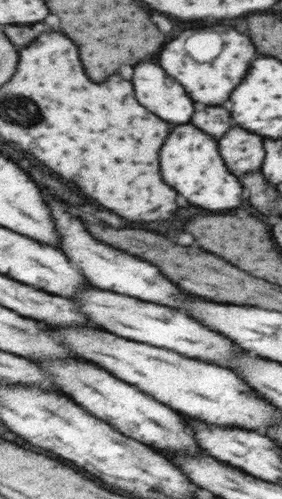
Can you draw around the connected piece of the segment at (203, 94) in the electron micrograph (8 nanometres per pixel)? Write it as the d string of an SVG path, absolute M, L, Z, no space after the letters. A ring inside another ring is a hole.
M213 27L215 33L221 33L221 41L223 47L219 51L219 55L215 55L215 63L197 63L193 57L189 57L185 53L185 39L189 35L193 35L193 31L183 31L179 37L175 37L173 41L167 43L167 49L163 49L163 53L159 53L159 65L163 65L163 69L167 69L167 73L171 73L171 77L175 77L177 81L183 81L183 85L187 85L187 93L191 93L191 97L195 97L197 103L203 105L221 105L223 101L229 99L229 93L241 83L241 79L245 77L249 63L255 55L255 49L251 45L251 41L245 35L239 35L237 31L229 29L229 27Z

